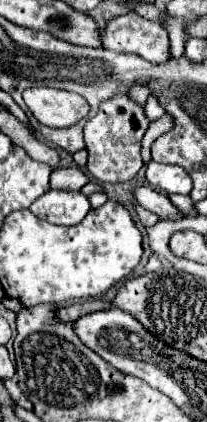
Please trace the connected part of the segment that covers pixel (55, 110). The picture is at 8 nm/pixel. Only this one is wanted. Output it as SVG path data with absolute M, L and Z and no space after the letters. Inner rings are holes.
M28 88L24 102L32 116L50 128L68 128L88 114L88 102L82 96L56 88Z

